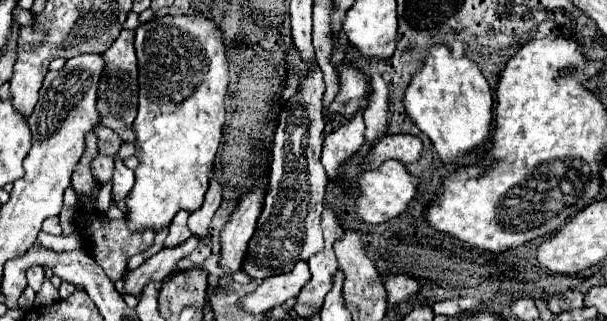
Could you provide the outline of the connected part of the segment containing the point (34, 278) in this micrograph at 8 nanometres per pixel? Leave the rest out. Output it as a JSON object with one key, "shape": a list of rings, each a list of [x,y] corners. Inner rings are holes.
{"shape":[[[32,266],[32,268],[28,268],[26,278],[28,278],[28,286],[32,286],[32,290],[38,292],[40,286],[42,286],[42,280],[44,280],[44,270],[42,270],[42,266]]]}

